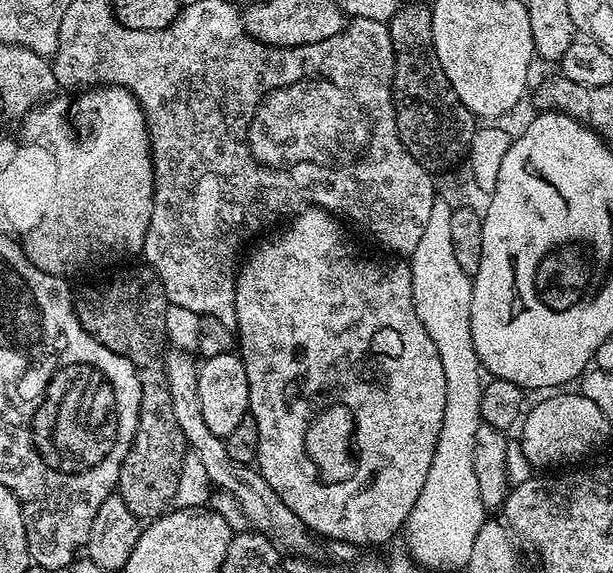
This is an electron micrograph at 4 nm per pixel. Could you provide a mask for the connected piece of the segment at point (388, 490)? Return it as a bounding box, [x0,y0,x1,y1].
[235,207,447,547]

